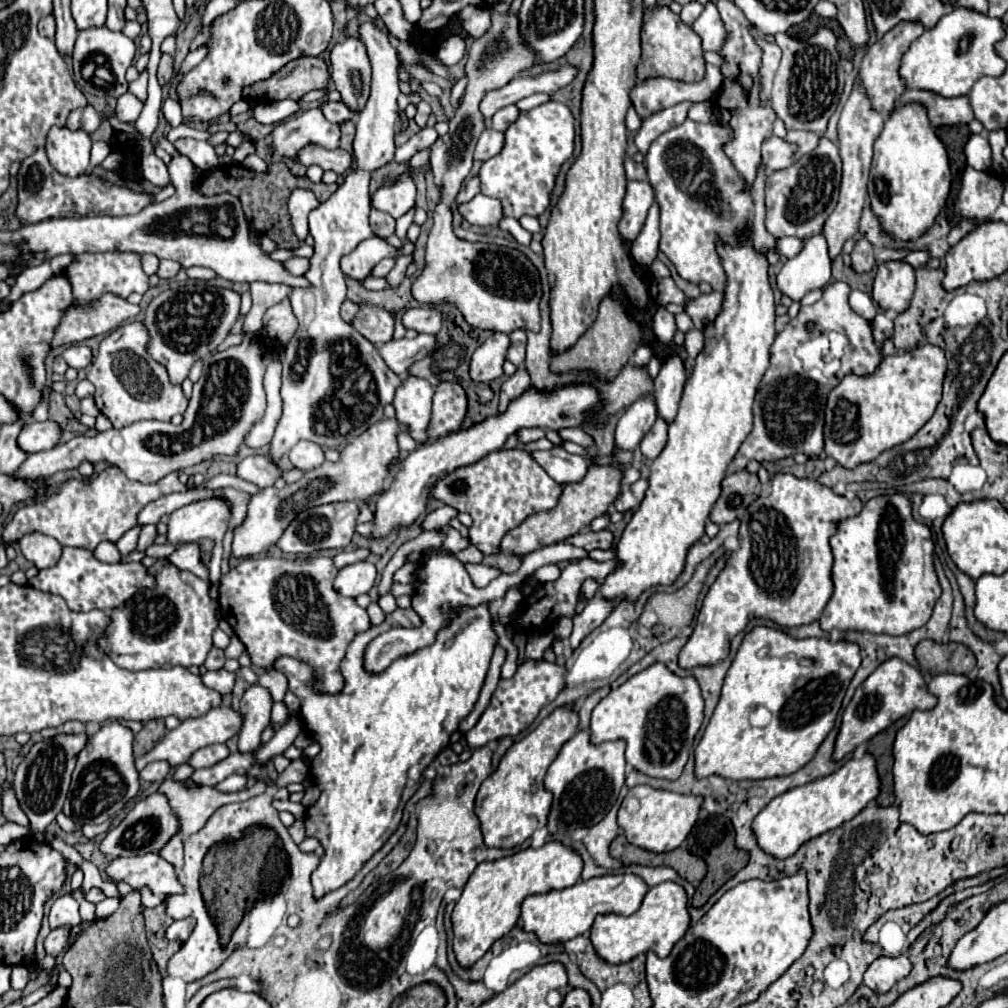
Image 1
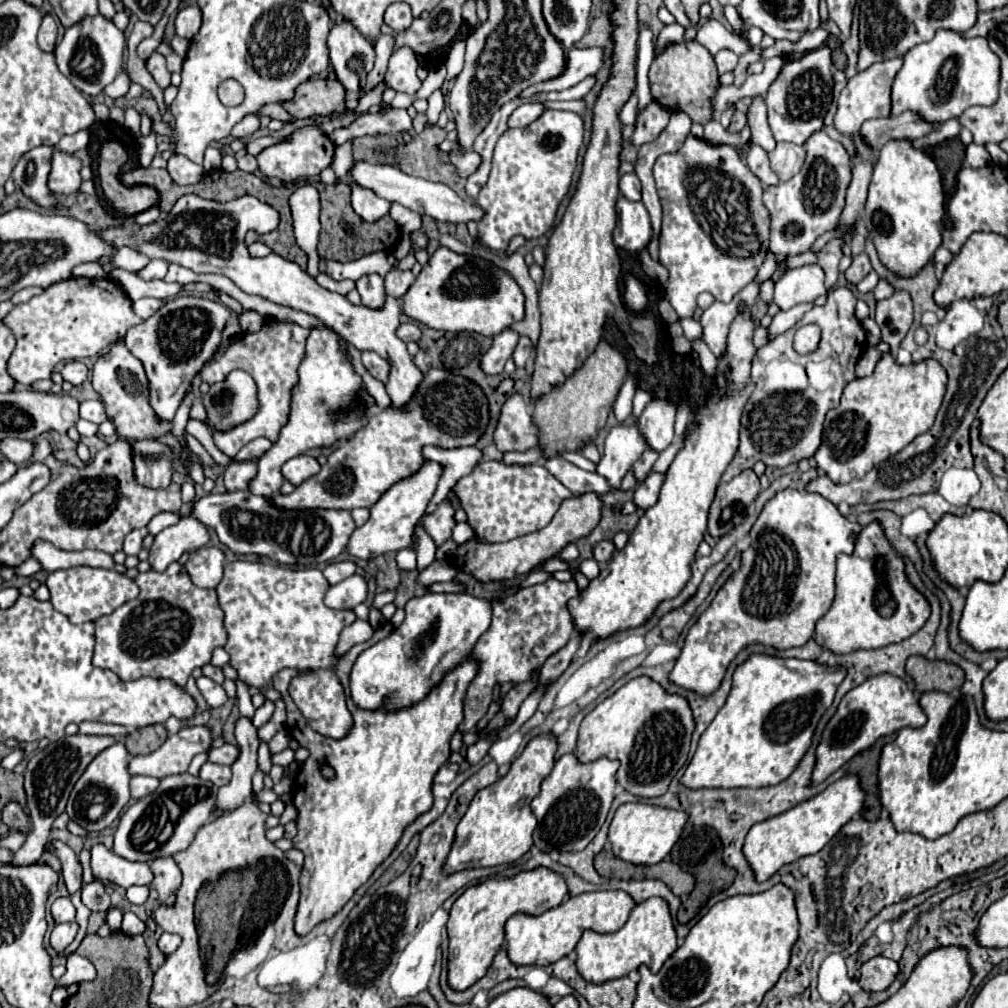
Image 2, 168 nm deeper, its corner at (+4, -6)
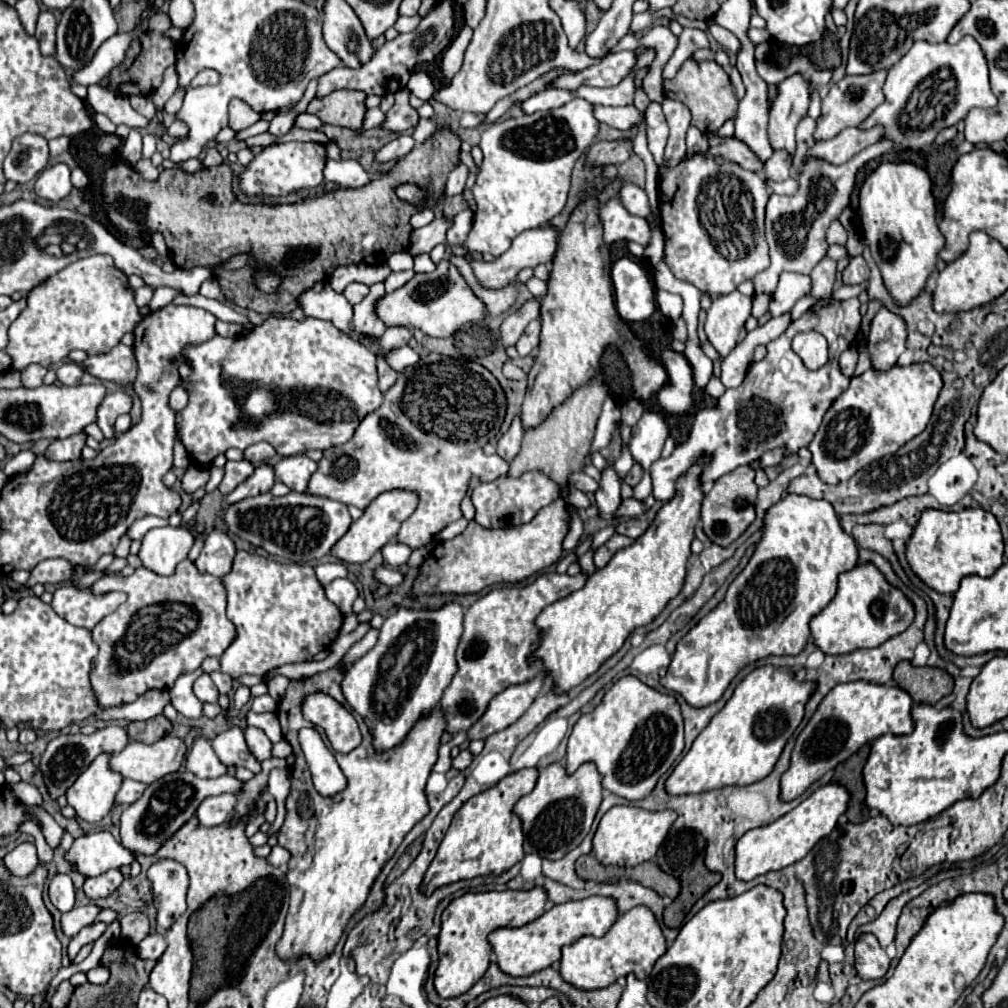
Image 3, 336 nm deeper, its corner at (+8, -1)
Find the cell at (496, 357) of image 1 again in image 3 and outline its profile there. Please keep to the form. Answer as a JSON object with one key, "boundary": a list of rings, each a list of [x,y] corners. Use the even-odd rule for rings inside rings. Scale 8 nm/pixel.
{"boundary":[[[533,297],[533,299],[529,299],[529,301],[525,301],[523,307],[519,307],[517,311],[513,311],[513,313],[507,315],[507,319],[505,319],[503,325],[501,325],[501,337],[503,337],[505,347],[517,343],[517,339],[523,335],[525,327],[527,327],[533,319],[539,317],[539,309],[541,309],[539,299]]]}

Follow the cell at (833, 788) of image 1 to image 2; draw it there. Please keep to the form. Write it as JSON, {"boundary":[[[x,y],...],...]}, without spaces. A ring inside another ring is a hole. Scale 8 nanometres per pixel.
{"boundary":[[[847,774],[837,782],[829,784],[817,796],[793,806],[791,810],[771,816],[763,822],[757,822],[749,830],[743,846],[743,854],[753,868],[757,882],[765,882],[781,866],[791,864],[801,856],[817,854],[839,832],[843,824],[847,824],[857,812],[861,812],[863,800],[865,800],[865,792],[859,786],[859,778],[855,774]]]}

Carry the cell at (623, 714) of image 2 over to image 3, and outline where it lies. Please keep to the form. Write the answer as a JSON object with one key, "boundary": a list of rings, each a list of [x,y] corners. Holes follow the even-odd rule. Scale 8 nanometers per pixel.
{"boundary":[[[621,677],[591,713],[581,715],[567,743],[565,771],[571,775],[579,765],[593,761],[601,773],[603,789],[617,797],[645,799],[659,777],[669,771],[683,751],[683,719],[673,695],[659,693],[637,677]]]}

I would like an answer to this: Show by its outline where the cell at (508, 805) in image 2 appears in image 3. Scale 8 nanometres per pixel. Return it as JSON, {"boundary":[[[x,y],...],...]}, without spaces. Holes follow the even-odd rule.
{"boundary":[[[535,767],[511,773],[505,779],[501,779],[495,787],[471,797],[455,813],[451,827],[445,833],[445,839],[441,841],[439,851],[419,887],[423,895],[431,895],[435,889],[443,885],[457,883],[463,879],[473,879],[477,875],[501,875],[523,859],[525,853],[523,853],[521,821],[513,813],[513,807],[523,795],[533,791],[537,775],[539,771]]]}

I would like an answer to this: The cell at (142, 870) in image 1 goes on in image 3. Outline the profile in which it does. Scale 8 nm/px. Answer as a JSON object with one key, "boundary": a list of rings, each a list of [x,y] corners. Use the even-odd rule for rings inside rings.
{"boundary":[[[109,831],[87,833],[73,841],[65,853],[65,861],[85,877],[97,877],[109,869],[119,869],[135,861],[135,855],[121,847]]]}

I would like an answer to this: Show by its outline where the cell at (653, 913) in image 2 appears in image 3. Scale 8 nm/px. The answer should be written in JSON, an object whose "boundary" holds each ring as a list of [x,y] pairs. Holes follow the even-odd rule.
{"boundary":[[[635,907],[619,915],[603,937],[581,937],[577,943],[567,945],[561,953],[559,973],[577,989],[603,989],[629,973],[635,973],[637,979],[647,979],[655,961],[665,953],[665,949],[665,937],[655,915],[647,907]]]}

